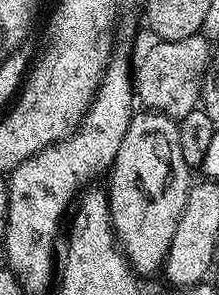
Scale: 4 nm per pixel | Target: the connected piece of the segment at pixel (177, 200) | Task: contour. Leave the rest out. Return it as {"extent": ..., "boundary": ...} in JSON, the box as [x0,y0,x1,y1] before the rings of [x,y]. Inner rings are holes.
{"extent":[108,111,192,278],"boundary":[[[139,111],[128,126],[128,134],[124,134],[124,142],[120,142],[120,150],[116,150],[114,166],[108,173],[110,188],[110,221],[118,242],[130,261],[131,268],[139,277],[145,278],[153,272],[163,271],[168,246],[172,246],[172,237],[176,234],[176,222],[184,214],[186,199],[192,187],[192,169],[184,162],[184,153],[180,151],[180,130],[178,121],[166,116],[163,112]]]}

